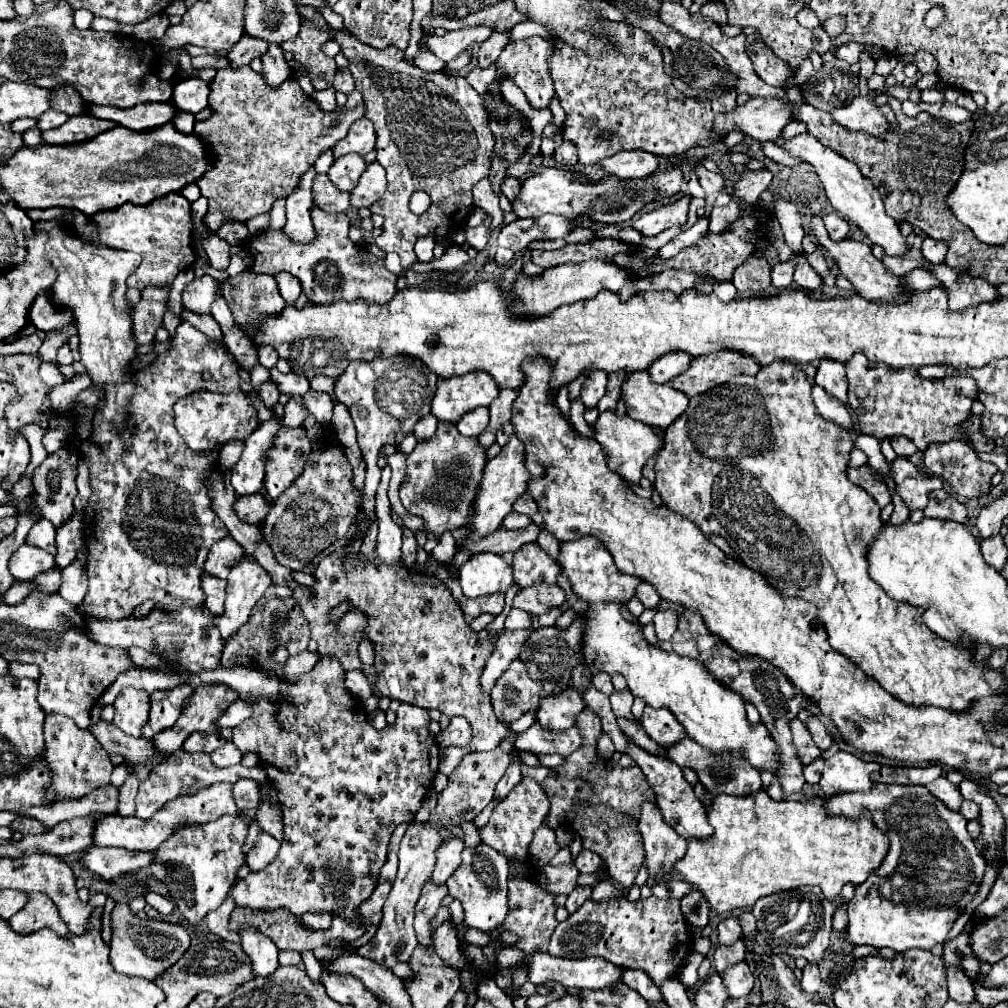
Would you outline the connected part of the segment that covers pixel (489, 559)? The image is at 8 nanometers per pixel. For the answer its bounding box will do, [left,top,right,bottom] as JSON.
[459,553,517,597]

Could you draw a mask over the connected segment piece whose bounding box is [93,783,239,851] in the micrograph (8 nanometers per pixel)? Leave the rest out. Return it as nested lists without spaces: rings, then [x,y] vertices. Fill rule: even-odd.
[[[215,783],[203,791],[197,791],[195,795],[185,795],[185,797],[179,797],[179,799],[167,803],[167,807],[157,811],[149,821],[143,821],[139,817],[129,819],[129,817],[121,817],[115,813],[103,815],[93,827],[93,845],[125,847],[131,851],[155,851],[167,839],[167,835],[171,835],[171,829],[175,831],[189,823],[215,821],[221,815],[237,815],[237,811],[239,809],[233,799],[233,783]]]

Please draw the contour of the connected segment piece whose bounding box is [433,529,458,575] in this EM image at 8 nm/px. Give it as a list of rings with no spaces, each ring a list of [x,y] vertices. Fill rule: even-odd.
[[[445,531],[441,537],[439,537],[439,545],[433,549],[433,557],[439,559],[439,562],[446,566],[446,570],[451,575],[457,575],[458,569],[453,565],[453,557],[457,553],[455,551],[455,539],[453,539],[453,531]]]

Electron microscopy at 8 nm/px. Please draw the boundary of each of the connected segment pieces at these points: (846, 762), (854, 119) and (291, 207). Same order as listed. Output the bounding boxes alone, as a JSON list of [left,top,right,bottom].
[[819,751,881,793],[831,97,889,137],[283,167,317,243]]

